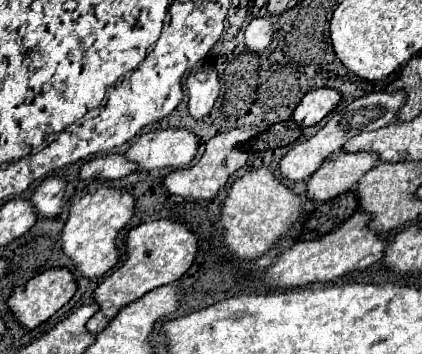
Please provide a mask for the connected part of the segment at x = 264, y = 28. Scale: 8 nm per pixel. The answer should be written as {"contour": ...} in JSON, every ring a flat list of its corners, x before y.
{"contour":[[256,18,248,24,248,28,244,32,244,44,252,52,262,52,270,44,272,34,274,34,272,22,266,18]]}

